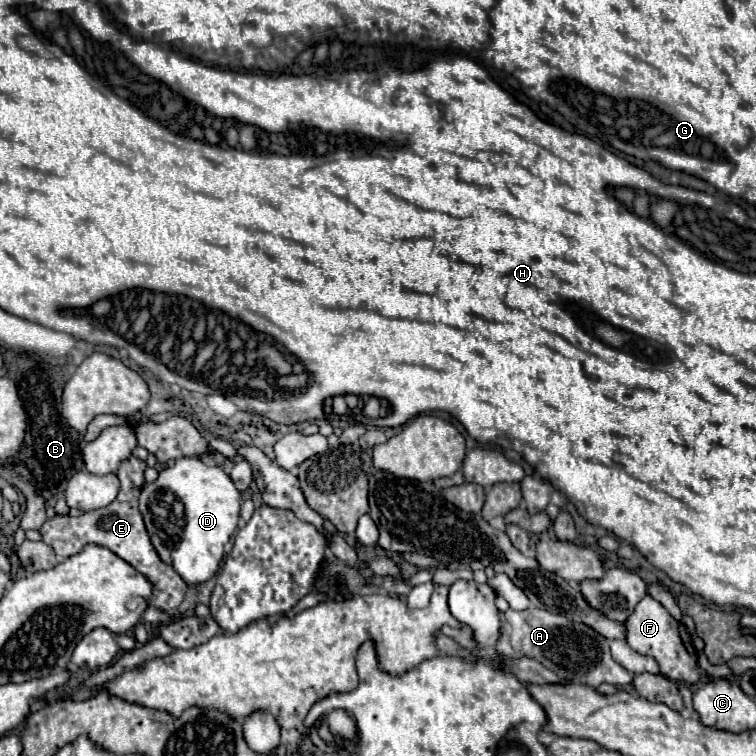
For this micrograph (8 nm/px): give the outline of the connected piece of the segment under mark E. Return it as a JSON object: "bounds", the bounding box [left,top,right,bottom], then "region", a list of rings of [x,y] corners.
{"bounds":[40,456,188,620],"region":[[[130,456],[118,470],[118,480],[120,480],[120,492],[116,500],[104,508],[86,512],[82,516],[54,516],[52,520],[46,520],[44,526],[40,528],[40,534],[48,546],[54,548],[58,558],[70,558],[78,554],[86,544],[98,544],[108,550],[112,550],[116,556],[126,560],[132,568],[136,568],[146,580],[152,584],[152,594],[150,594],[150,606],[162,610],[168,618],[176,620],[180,618],[180,604],[184,600],[184,594],[188,586],[184,580],[174,572],[172,566],[164,564],[158,556],[156,550],[152,548],[152,542],[148,538],[148,532],[144,528],[142,516],[138,512],[138,496],[144,486],[144,470],[146,462]]]}

